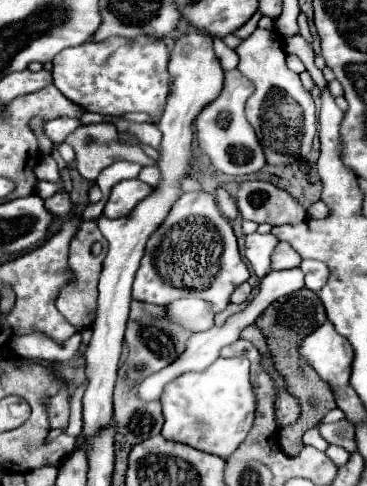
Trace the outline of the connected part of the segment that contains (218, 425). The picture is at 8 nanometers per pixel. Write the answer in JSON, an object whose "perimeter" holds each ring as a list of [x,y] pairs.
{"perimeter":[[[218,358],[204,372],[188,372],[166,384],[160,400],[166,418],[162,436],[228,458],[248,436],[254,422],[258,400],[248,368],[246,358]]]}

